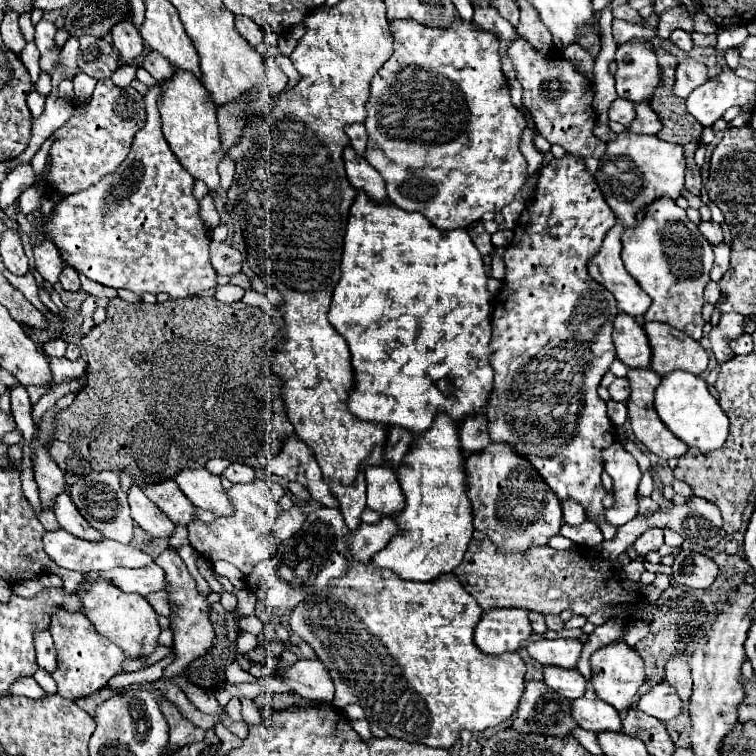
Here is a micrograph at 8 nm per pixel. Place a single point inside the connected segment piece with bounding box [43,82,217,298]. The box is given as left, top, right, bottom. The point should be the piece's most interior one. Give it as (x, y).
(139, 228)

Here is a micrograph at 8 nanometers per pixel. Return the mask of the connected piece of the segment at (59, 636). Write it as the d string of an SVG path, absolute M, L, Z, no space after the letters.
M53 608L49 632L55 640L57 650L57 672L53 672L53 680L57 682L57 694L63 698L83 698L91 694L91 688L105 686L105 668L107 668L107 650L121 650L117 644L105 640L89 618L83 612L69 612L65 608Z

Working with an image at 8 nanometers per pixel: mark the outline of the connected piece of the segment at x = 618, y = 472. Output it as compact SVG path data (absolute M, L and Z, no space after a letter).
M613 442L603 452L603 464L605 472L609 472L609 476L613 478L613 490L617 500L617 506L607 510L607 520L613 526L623 526L637 516L635 490L641 482L641 470L637 460L619 442Z

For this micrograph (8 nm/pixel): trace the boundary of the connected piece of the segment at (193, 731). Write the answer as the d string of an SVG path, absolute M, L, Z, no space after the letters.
M167 698L161 700L161 710L169 722L169 744L181 748L185 744L193 744L205 738L205 730L187 722Z

